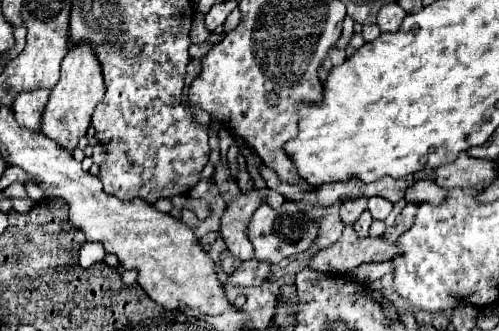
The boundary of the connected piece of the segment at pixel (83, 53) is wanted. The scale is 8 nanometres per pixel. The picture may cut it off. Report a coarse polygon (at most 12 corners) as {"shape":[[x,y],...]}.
{"shape":[[88,44],[70,48],[40,132],[72,152],[104,98]]}

